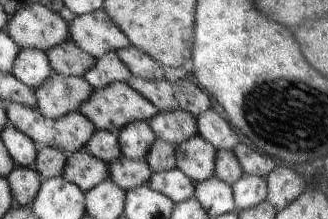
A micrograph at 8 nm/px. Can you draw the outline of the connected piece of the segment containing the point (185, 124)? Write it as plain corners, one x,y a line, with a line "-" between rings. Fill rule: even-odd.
185,110
158,112
148,121
157,139
174,147
198,133
196,117

